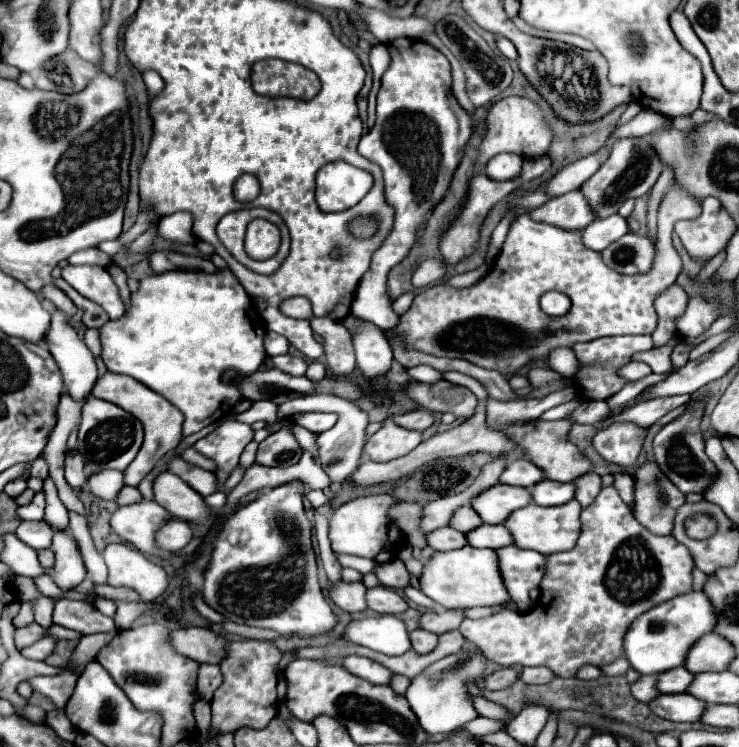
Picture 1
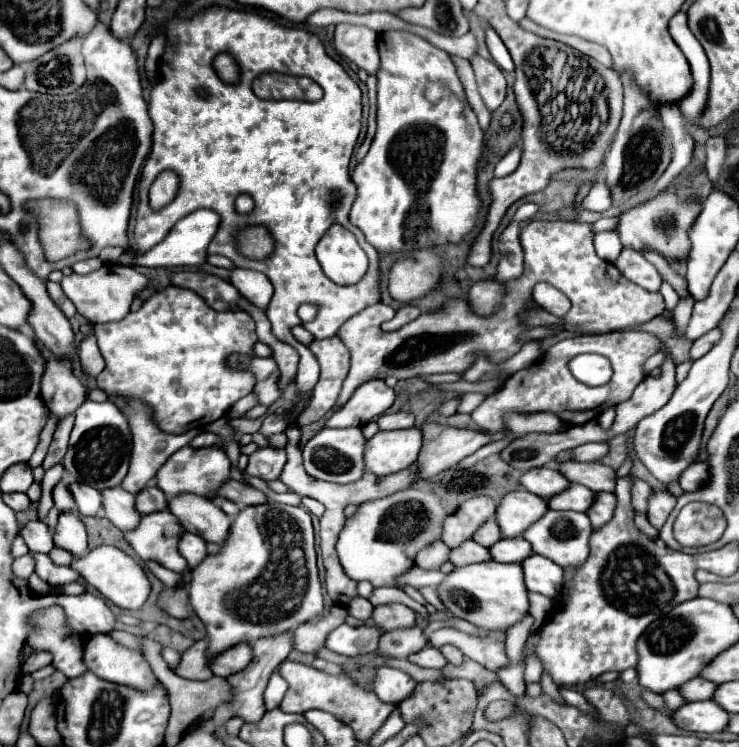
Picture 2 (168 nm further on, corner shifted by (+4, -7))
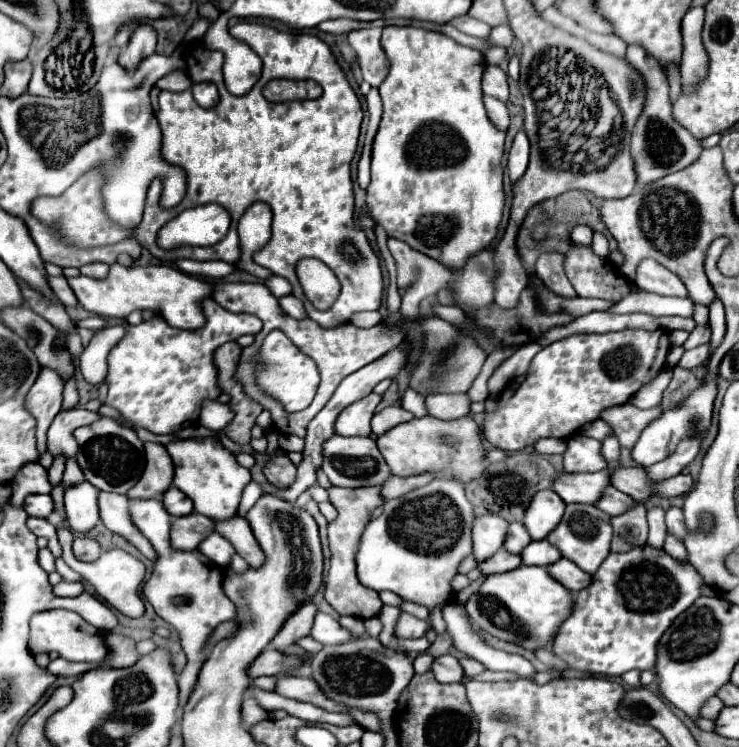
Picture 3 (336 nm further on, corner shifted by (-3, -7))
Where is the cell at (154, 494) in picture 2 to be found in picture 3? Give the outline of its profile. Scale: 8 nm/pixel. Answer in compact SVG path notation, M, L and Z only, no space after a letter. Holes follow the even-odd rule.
M170 487L166 491L166 495L162 497L164 501L164 507L168 509L170 515L174 517L182 517L182 515L190 515L194 511L194 503L192 499L188 499L182 491L178 491L176 487Z

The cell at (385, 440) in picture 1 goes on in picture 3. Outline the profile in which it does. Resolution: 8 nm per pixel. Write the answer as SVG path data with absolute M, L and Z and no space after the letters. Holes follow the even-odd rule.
M430 415L414 417L412 421L400 423L398 427L386 431L376 439L380 453L390 465L392 475L410 477L420 473L434 473L436 477L452 477L460 483L470 483L482 475L486 475L488 461L486 449L482 443L482 429L476 425L472 417L458 417L452 421L442 421Z

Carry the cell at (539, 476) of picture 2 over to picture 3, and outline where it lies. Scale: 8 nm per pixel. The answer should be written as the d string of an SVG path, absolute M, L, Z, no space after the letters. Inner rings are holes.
M602 469L588 475L562 473L552 489L566 503L596 503L604 495L606 487L612 485L610 475L612 475L610 469Z

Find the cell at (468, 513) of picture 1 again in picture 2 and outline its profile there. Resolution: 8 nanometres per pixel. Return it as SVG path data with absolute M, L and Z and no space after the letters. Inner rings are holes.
M485 521L485 523L483 523L483 525L479 525L479 527L477 527L477 531L473 533L473 541L481 543L483 547L493 545L497 539L501 539L501 533L497 531L495 521Z

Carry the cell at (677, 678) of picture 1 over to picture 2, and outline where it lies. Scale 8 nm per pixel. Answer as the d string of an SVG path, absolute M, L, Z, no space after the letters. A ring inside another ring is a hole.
M695 677L687 683L683 683L677 691L689 701L703 701L703 699L711 699L715 689L717 689L715 683L711 683L707 679L701 679L701 677Z

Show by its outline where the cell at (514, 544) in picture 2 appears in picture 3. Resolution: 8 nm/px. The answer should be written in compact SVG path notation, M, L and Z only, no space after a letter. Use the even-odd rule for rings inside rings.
M544 539L544 541L534 541L524 549L522 561L524 561L524 565L548 567L548 563L556 563L560 557L562 557L562 553Z

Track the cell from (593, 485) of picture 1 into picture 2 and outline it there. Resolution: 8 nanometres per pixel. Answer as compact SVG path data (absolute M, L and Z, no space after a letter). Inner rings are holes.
M605 491L595 493L593 505L585 511L587 517L591 519L593 527L601 527L601 523L605 523L605 519L609 519L609 515L613 513L613 503L615 503L613 493L605 493Z

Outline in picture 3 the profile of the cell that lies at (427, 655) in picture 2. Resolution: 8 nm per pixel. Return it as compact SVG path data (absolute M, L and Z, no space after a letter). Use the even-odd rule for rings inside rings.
M444 655L444 657L438 657L432 665L432 673L436 675L436 679L440 683L460 683L462 677L464 677L464 671L462 671L462 665L458 663L456 657L452 655Z

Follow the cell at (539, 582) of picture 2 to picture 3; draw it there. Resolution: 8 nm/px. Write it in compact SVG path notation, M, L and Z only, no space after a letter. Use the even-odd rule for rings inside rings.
M560 559L554 565L546 567L548 573L552 573L552 577L556 581L560 581L564 587L568 587L572 593L578 593L580 589L588 587L592 581L592 575L582 571L576 563L572 563L570 559Z

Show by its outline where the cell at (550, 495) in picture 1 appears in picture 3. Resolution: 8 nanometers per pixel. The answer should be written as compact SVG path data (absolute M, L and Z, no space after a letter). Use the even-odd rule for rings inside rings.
M608 487L608 491L604 493L604 499L600 499L600 503L596 503L596 507L600 507L602 511L608 511L608 515L612 515L612 517L618 517L618 515L630 511L634 505L636 505L636 501L630 495L618 491L616 487Z

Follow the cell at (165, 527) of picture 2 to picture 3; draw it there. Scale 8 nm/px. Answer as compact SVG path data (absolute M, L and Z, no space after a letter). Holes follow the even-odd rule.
M192 513L172 519L172 547L182 551L192 551L200 545L204 537L214 531L214 521L206 515Z

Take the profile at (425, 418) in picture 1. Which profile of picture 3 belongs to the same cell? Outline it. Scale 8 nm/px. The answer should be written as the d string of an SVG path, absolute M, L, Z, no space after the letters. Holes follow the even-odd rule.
M390 405L382 411L378 411L374 417L372 417L372 433L374 435L382 435L386 433L388 429L400 425L400 423L406 423L410 421L414 415L410 411L404 411L400 405Z

